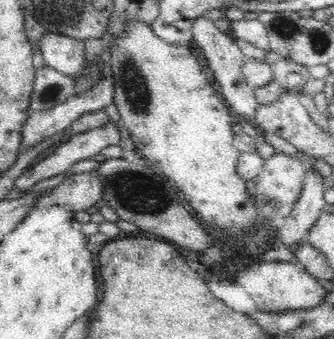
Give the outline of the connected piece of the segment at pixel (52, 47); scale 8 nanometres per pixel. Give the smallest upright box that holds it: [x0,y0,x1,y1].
[40,32,89,79]

